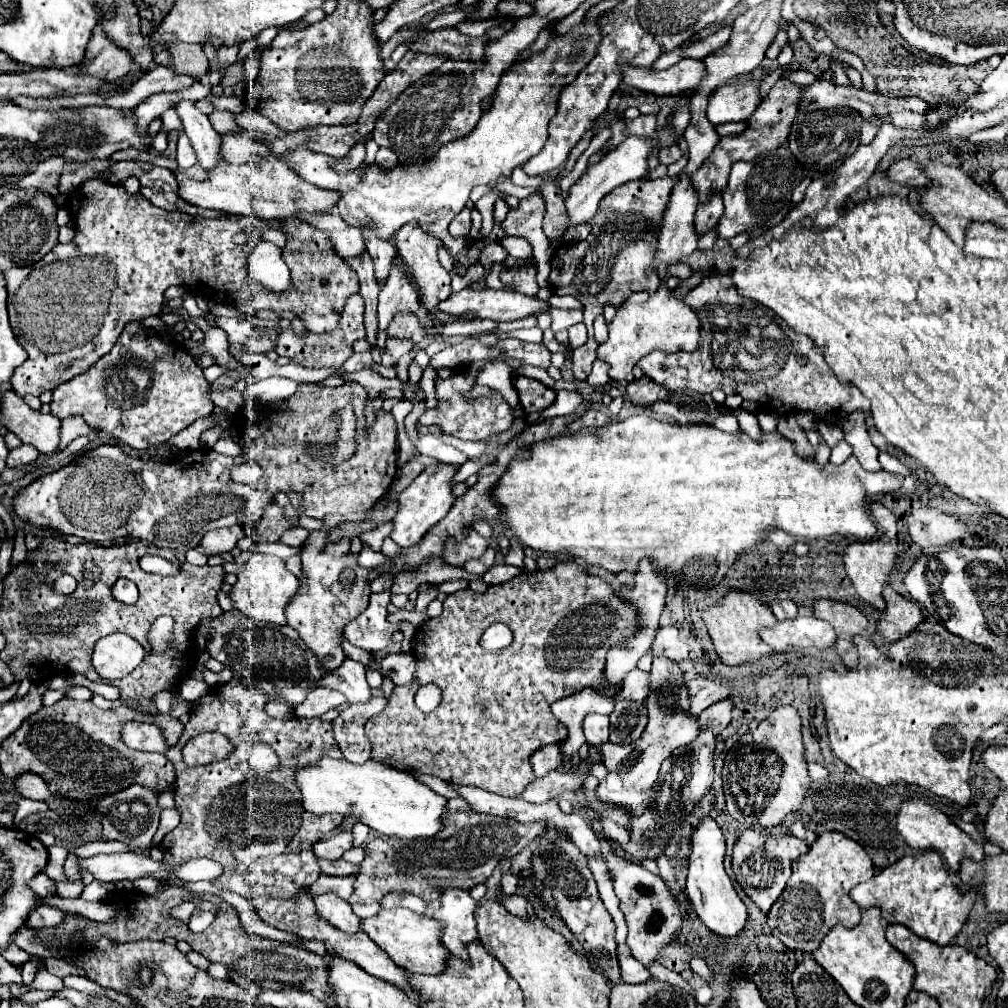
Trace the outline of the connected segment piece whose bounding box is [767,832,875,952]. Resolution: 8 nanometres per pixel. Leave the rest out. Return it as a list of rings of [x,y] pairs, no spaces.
[[[823,832],[809,852],[795,860],[785,892],[781,892],[767,912],[767,926],[787,948],[815,952],[831,926],[843,924],[845,928],[853,928],[859,924],[861,910],[849,898],[849,890],[873,878],[873,872],[869,854],[855,840],[839,832]]]

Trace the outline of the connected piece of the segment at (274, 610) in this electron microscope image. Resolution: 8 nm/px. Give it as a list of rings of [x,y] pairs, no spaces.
[[[253,554],[247,560],[245,570],[237,576],[237,584],[233,586],[233,606],[255,620],[265,620],[271,624],[285,624],[285,606],[291,602],[299,588],[299,580],[285,568],[285,562],[279,558],[271,558],[265,554]]]

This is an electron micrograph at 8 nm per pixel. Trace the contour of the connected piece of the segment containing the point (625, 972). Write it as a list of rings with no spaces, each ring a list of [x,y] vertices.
[[[619,944],[619,946],[617,946],[617,952],[619,952],[621,980],[623,980],[623,982],[627,982],[627,984],[643,984],[643,982],[647,982],[647,980],[651,978],[649,970],[631,956],[627,944]]]

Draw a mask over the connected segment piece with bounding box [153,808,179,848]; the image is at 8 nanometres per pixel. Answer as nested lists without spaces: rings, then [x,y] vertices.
[[[175,808],[161,812],[161,822],[159,822],[159,828],[157,828],[155,836],[153,836],[155,848],[161,844],[161,840],[165,838],[165,834],[169,834],[173,828],[177,828],[177,824],[179,824],[179,812]]]

